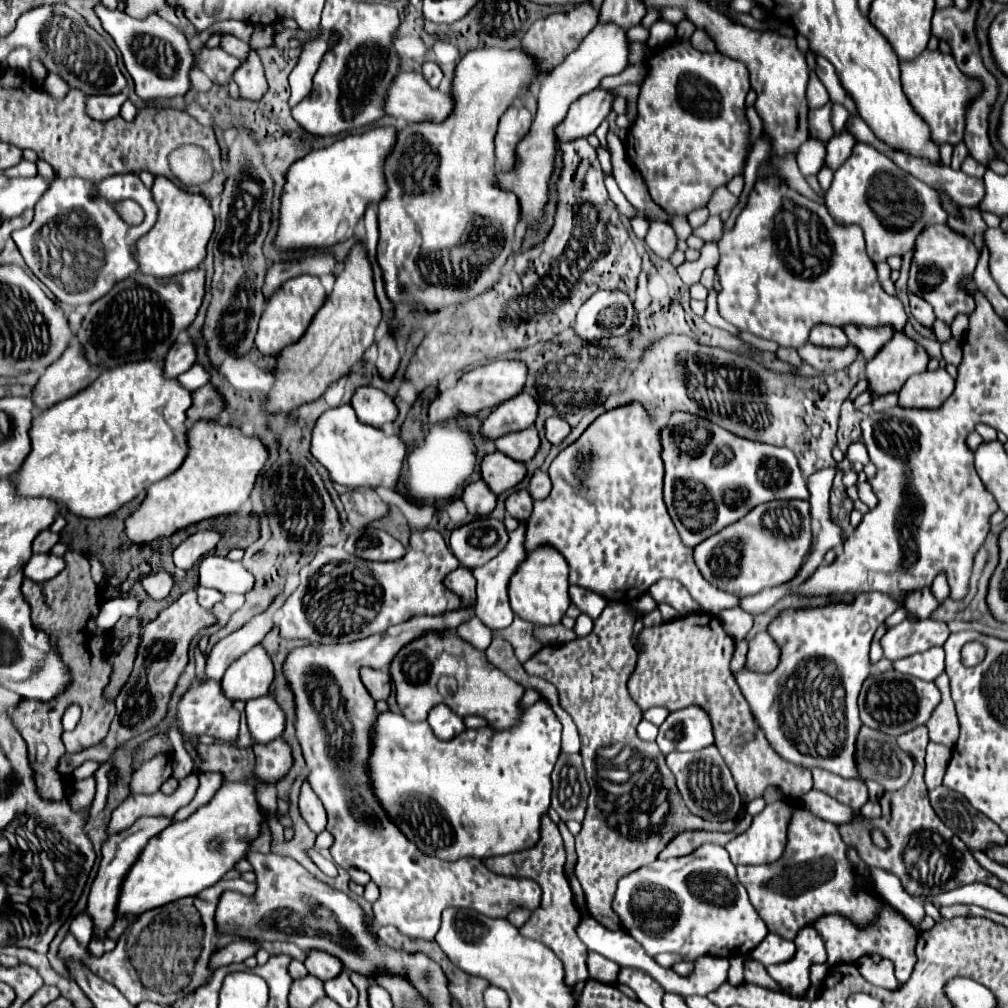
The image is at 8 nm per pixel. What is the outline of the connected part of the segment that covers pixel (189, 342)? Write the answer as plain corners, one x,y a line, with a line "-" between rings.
186,338
184,342
174,342
174,346
170,348
170,352
164,360
164,376
166,378
178,378
194,362
196,362
196,344
194,344
194,340

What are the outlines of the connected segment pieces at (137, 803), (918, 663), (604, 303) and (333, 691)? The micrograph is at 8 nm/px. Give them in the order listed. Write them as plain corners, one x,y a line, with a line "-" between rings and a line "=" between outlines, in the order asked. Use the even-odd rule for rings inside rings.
190,774
181,780
176,791
171,795
158,791
153,794
130,794
112,814
108,834
118,834
130,828
140,816
172,816
180,808
189,804
199,787
197,775
=
932,648
922,654
914,654
910,658
902,658
894,662
894,668
902,674
916,676
920,680
936,680
940,674
944,674
944,650
942,648
=
598,290
580,308
576,334
586,340
602,340
626,334
634,324
634,298
622,290
=
458,608
440,616
418,616
390,626
384,634
374,634
358,642
296,648
284,662
284,676
296,696
296,736
306,758
306,778
326,808
326,830
334,836
334,844
330,846
334,862
344,870
358,868
370,874
372,882
380,888
380,898
374,902
374,918
380,926
392,924
408,936
428,940
434,938
444,908
472,908
484,916
506,918
516,908
534,910
542,896
534,880
498,876
482,860
462,858
444,862
426,856
418,846
408,842
372,794
368,752
372,750
378,710
360,680
360,668
390,666
404,644
428,632
444,634
460,626
460,622
468,622
468,618
472,618
472,608

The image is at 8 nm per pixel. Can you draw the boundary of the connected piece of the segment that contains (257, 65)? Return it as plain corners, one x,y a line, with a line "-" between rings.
250,48
248,58
242,60
240,70
236,70
236,74
234,74
234,80
240,86
240,96
248,98
248,100
260,100
264,96
264,92
268,90
268,84
264,78
264,68
262,68
262,62
254,48

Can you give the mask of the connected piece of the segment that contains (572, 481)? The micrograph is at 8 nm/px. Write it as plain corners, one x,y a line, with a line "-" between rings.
634,402
594,420
588,430
568,448
564,448
550,464
552,492
544,500
534,502
534,512
526,522
524,550
532,552
538,546
554,546
569,565
569,584
582,586
602,594
606,600
634,602
656,580
674,578
682,582
704,612
718,614
726,608
738,608
740,600
732,594
714,588
706,582
694,564
692,548
686,548
678,536
674,522
662,500
664,466
660,458
660,428
650,420
646,410

